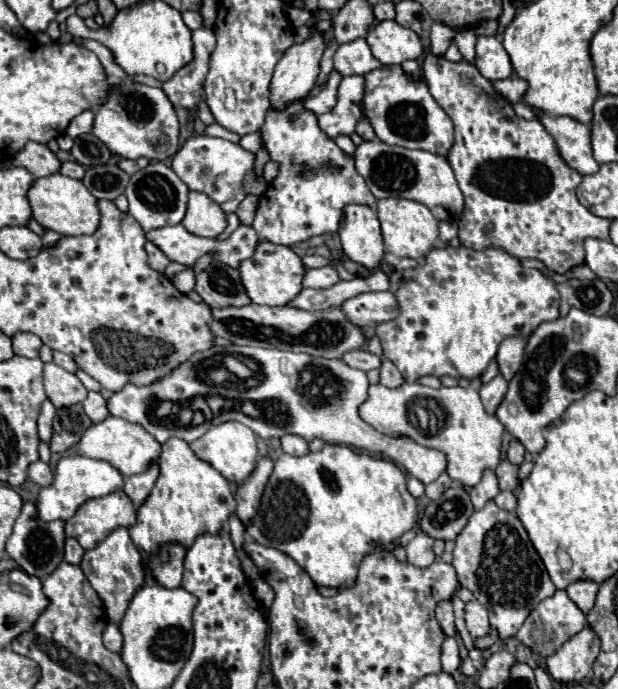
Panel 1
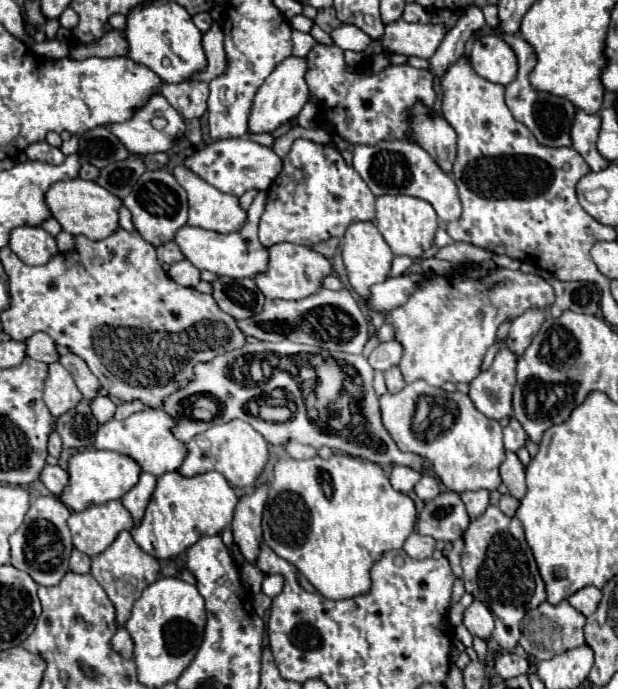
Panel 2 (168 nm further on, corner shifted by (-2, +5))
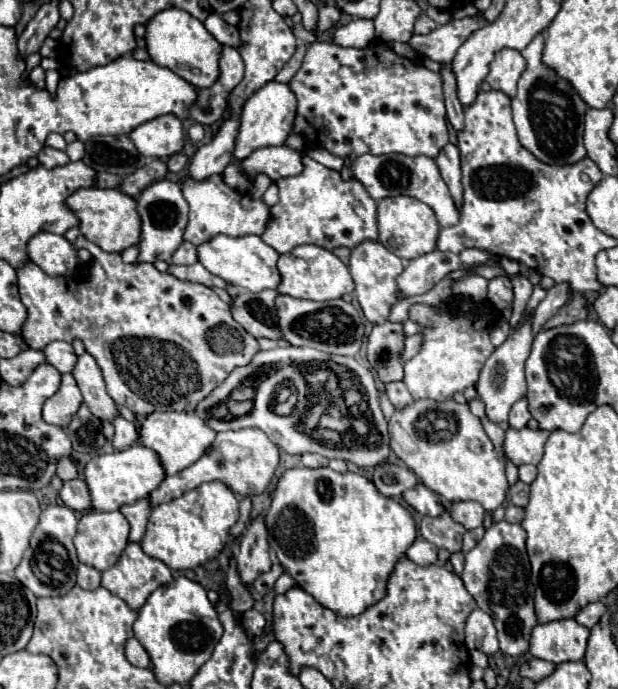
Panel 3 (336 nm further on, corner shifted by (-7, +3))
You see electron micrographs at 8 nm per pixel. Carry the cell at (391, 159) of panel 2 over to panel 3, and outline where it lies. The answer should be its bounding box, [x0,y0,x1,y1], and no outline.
[351,154,459,228]

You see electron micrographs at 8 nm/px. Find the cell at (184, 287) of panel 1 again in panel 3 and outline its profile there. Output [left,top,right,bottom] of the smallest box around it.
[169,262,225,286]

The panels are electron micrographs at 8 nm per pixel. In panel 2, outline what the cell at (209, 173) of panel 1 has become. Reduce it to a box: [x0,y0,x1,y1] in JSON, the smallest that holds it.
[184,138,282,196]

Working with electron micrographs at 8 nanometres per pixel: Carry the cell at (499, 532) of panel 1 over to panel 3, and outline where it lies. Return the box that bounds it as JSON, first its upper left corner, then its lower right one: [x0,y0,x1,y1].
[461,520,537,656]

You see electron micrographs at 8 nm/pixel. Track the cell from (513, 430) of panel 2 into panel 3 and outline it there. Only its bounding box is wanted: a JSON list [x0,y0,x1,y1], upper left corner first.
[509,398,531,430]

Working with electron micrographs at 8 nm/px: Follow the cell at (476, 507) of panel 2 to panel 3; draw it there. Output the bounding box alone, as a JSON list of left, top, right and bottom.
[449,502,485,530]

